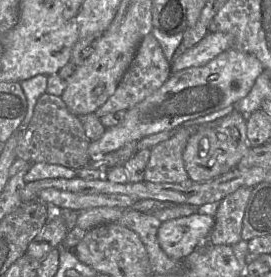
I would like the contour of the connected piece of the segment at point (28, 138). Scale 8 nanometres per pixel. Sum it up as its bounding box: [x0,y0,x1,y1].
[16,92,91,170]

